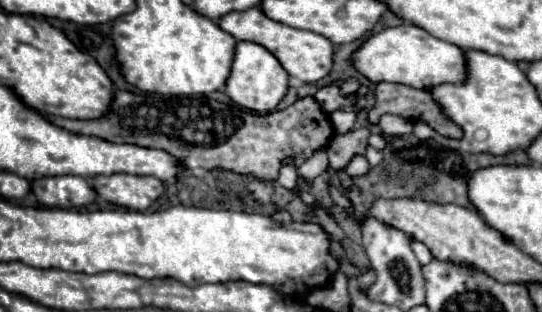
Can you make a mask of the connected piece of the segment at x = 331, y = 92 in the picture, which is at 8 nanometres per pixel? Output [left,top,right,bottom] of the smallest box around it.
[314,86,358,114]

